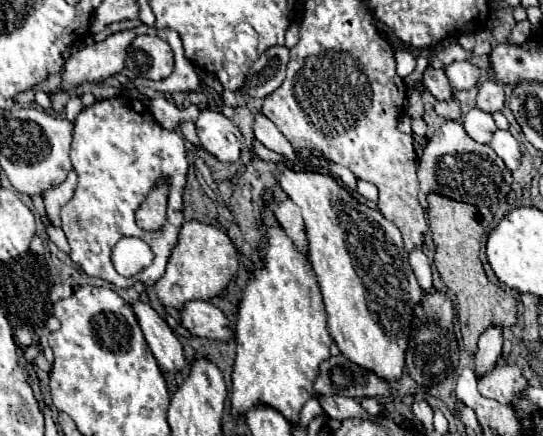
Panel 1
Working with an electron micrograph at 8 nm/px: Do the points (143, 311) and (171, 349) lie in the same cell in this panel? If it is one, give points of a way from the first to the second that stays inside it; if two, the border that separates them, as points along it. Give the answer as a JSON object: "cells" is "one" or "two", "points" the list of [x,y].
{"cells":"one","points":[[158,332]]}

